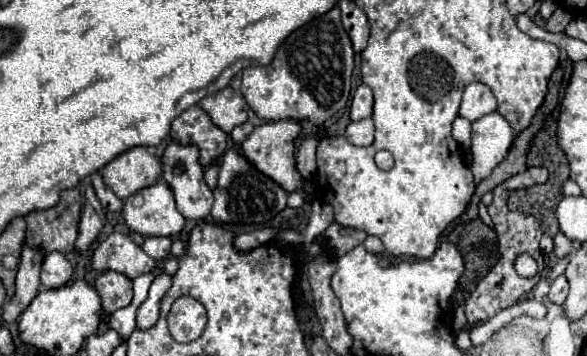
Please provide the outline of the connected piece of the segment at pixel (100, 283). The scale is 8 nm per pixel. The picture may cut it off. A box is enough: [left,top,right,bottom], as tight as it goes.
[94,271,132,313]

